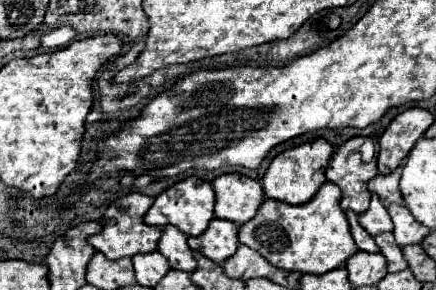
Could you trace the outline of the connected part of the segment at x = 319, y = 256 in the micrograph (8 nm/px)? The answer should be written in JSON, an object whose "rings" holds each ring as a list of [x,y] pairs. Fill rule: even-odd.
{"rings":[[[325,181],[321,185],[321,191],[317,191],[317,195],[309,203],[303,203],[301,207],[289,207],[289,203],[273,203],[271,199],[265,199],[265,203],[257,209],[257,215],[249,219],[249,223],[243,223],[239,227],[239,243],[255,249],[271,265],[281,267],[283,271],[327,273],[331,269],[337,269],[357,251],[345,213],[339,207],[339,199],[341,199],[341,189],[329,181]]]}

